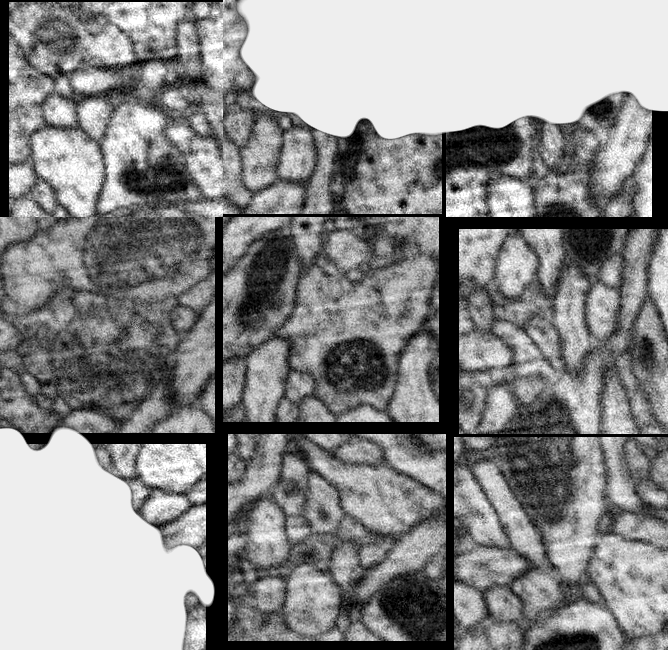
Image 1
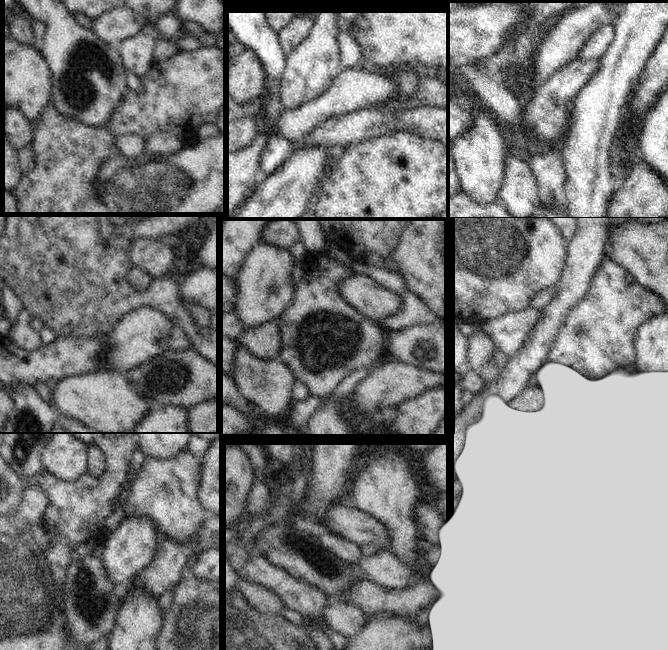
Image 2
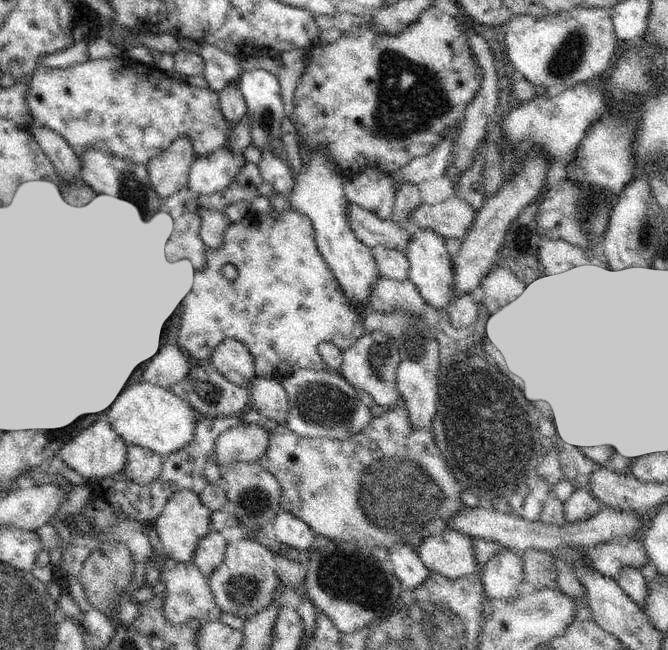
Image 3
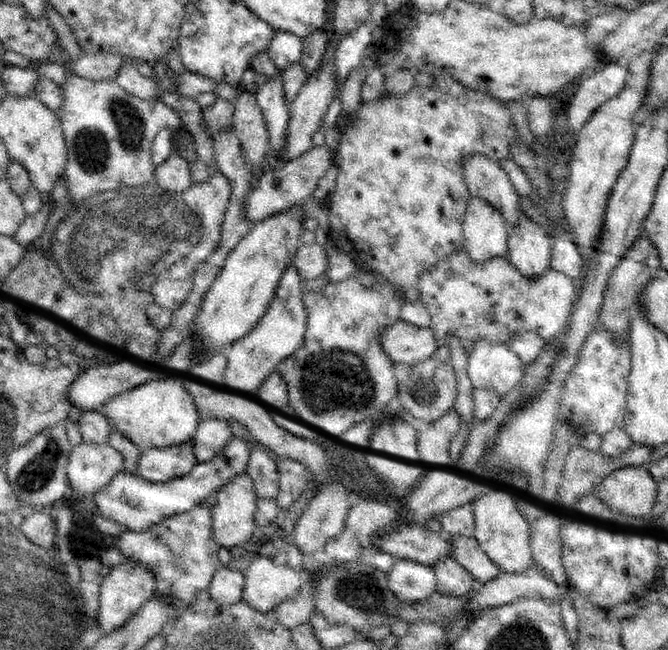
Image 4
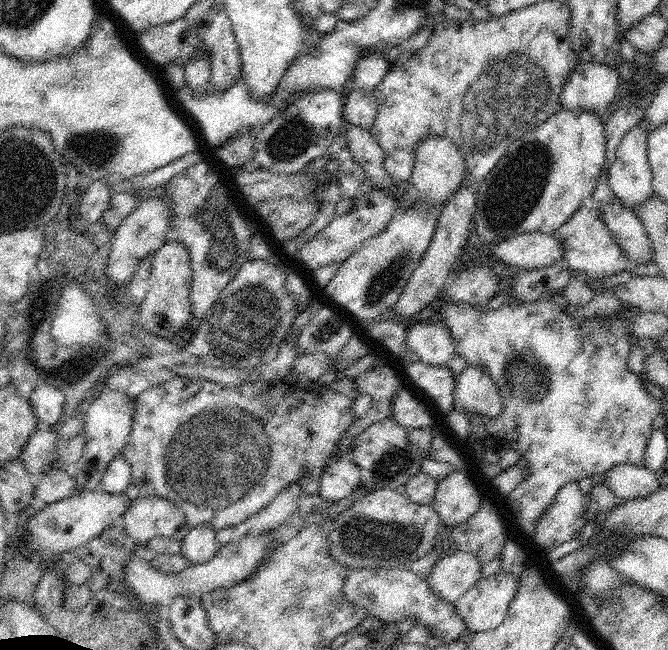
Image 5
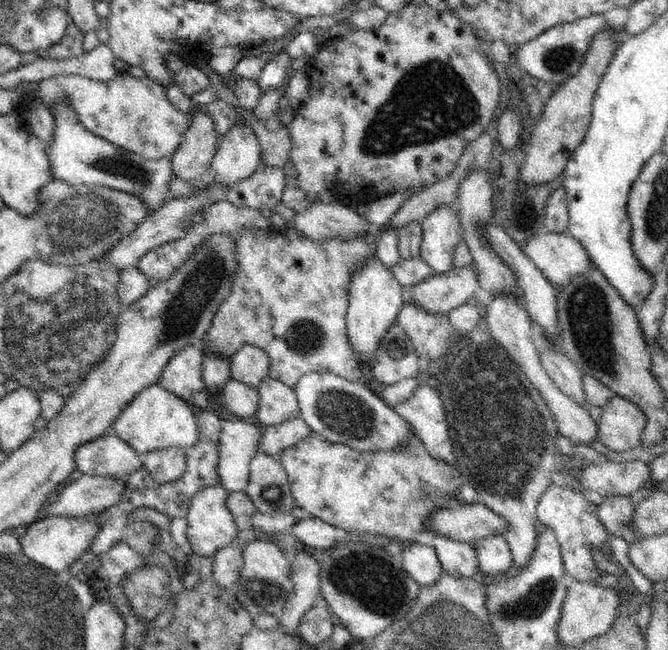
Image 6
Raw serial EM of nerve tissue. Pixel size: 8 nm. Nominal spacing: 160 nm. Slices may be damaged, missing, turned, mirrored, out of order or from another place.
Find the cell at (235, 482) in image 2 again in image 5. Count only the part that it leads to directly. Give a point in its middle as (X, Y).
(458, 499)

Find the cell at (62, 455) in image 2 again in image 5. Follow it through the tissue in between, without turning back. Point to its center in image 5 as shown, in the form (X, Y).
(474, 394)

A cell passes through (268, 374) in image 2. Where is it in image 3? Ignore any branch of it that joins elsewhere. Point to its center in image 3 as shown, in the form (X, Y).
(269, 397)

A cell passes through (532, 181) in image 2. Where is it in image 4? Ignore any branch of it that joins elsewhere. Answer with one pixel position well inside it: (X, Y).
(530, 248)

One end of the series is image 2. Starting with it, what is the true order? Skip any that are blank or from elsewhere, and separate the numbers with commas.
2, 4, 1, 6, 3, 5

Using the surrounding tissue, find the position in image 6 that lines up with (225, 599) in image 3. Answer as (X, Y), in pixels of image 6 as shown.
(243, 605)

